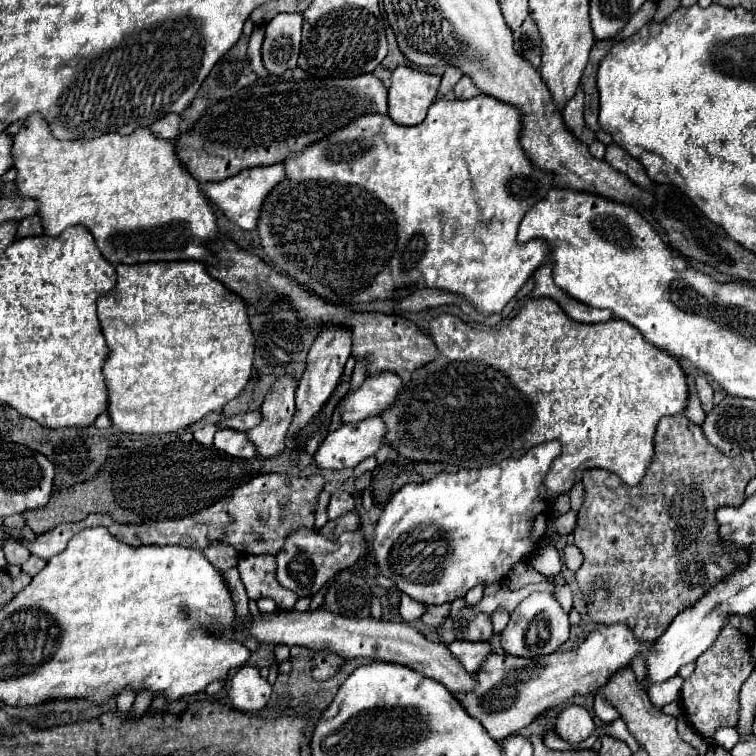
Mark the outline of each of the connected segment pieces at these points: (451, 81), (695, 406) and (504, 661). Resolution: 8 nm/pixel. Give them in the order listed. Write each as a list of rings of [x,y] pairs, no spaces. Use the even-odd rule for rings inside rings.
[[[447,67],[445,69],[445,73],[443,73],[443,79],[441,79],[441,85],[439,85],[439,91],[437,91],[437,99],[443,99],[449,91],[453,91],[453,87],[455,87],[455,83],[459,81],[459,77],[461,77],[463,73],[457,69],[457,67]]]
[[[689,377],[689,385],[691,385],[691,401],[689,401],[687,409],[685,409],[685,415],[687,415],[695,425],[699,425],[699,427],[701,427],[701,425],[703,425],[703,421],[705,421],[705,413],[703,413],[703,409],[701,409],[701,405],[699,405],[693,377]]]
[[[597,625],[589,637],[571,651],[555,651],[545,657],[525,659],[513,655],[489,655],[485,665],[477,675],[477,689],[469,695],[457,695],[461,705],[469,715],[473,715],[487,733],[501,741],[523,727],[527,727],[533,717],[545,713],[545,709],[561,705],[571,695],[587,695],[595,687],[603,685],[615,671],[631,663],[635,653],[643,653],[651,643],[635,641],[627,625]]]

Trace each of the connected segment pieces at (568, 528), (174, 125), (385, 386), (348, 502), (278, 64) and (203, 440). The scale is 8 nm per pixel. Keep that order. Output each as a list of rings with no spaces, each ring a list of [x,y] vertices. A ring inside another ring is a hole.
[[[567,511],[565,515],[559,515],[559,517],[555,519],[555,529],[559,531],[559,535],[567,537],[567,535],[573,533],[575,523],[577,523],[577,515],[575,515],[575,511]]]
[[[169,113],[169,117],[161,117],[159,121],[155,121],[151,125],[151,131],[161,139],[177,139],[181,133],[179,125],[181,125],[181,117],[175,113]]]
[[[379,373],[365,379],[365,383],[343,399],[341,405],[341,419],[345,421],[363,421],[367,417],[381,415],[387,411],[399,397],[403,389],[401,377],[393,373]]]
[[[337,491],[331,495],[331,501],[329,501],[329,507],[327,507],[327,517],[329,519],[335,519],[347,511],[355,509],[355,501],[353,497],[347,493],[347,491]]]
[[[281,13],[267,23],[263,41],[263,65],[269,73],[285,73],[297,67],[301,49],[301,23],[299,13]]]
[[[205,425],[205,427],[197,429],[197,431],[193,433],[193,437],[195,437],[195,441],[199,441],[201,445],[211,445],[215,431],[217,431],[217,425]]]

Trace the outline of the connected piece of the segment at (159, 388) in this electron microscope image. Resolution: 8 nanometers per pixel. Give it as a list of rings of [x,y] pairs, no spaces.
[[[199,261],[119,263],[115,287],[97,299],[97,315],[109,347],[103,363],[109,391],[107,413],[111,423],[123,433],[179,433],[235,399],[251,377],[253,333],[245,301],[221,281],[213,279]]]

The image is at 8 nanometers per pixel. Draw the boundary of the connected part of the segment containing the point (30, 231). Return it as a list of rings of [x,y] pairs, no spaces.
[[[33,215],[33,217],[25,217],[23,221],[19,221],[19,229],[17,229],[17,237],[27,237],[27,235],[45,235],[45,227],[41,217]]]

